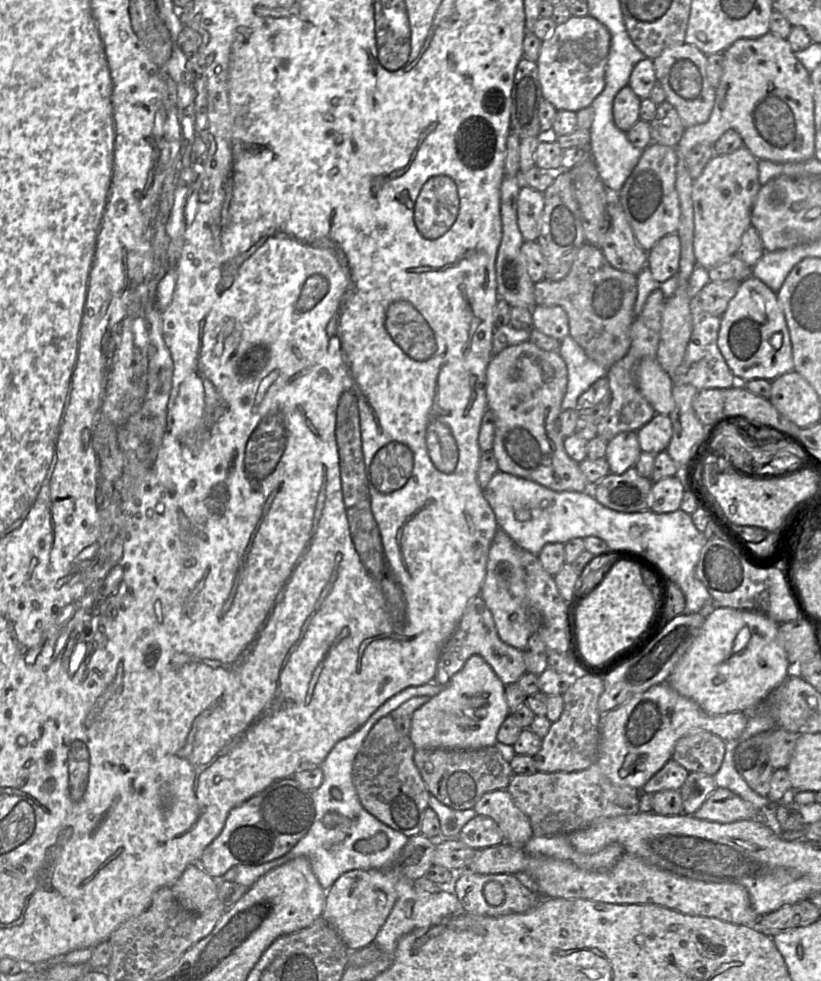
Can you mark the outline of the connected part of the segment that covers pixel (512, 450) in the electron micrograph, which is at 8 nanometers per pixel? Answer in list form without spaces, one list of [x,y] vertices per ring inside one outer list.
[[[531,341],[504,348],[494,355],[486,370],[486,396],[488,409],[494,414],[494,440],[492,452],[498,471],[534,481],[553,491],[587,491],[591,486],[579,468],[579,463],[569,457],[560,433],[559,414],[568,383],[567,367],[558,352],[546,351]]]

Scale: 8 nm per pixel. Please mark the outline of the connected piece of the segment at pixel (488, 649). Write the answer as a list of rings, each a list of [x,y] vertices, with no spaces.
[[[480,595],[471,598],[455,631],[443,646],[433,682],[441,687],[446,687],[466,661],[475,654],[481,656],[490,665],[505,686],[517,683],[520,677],[526,673],[523,652],[500,639],[493,616]]]

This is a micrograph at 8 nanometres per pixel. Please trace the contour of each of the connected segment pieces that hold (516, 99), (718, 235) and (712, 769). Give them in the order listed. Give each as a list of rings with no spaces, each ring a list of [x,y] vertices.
[[[522,57],[513,80],[510,128],[520,140],[528,137],[543,139],[539,122],[542,88],[536,62]]]
[[[742,145],[730,154],[717,155],[709,160],[701,175],[693,181],[692,201],[694,216],[693,250],[697,265],[709,270],[735,256],[742,235],[751,226],[751,212],[757,193],[762,186],[759,182],[759,160]]]
[[[692,730],[675,744],[671,759],[689,773],[714,776],[721,767],[725,750],[725,742],[717,735],[705,730]]]

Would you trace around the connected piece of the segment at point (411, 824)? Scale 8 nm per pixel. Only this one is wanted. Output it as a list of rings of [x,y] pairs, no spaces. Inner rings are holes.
[[[387,715],[379,719],[366,736],[353,763],[353,783],[363,807],[392,829],[411,837],[421,833],[430,793],[414,762],[415,746],[409,735],[401,734],[394,719]]]

